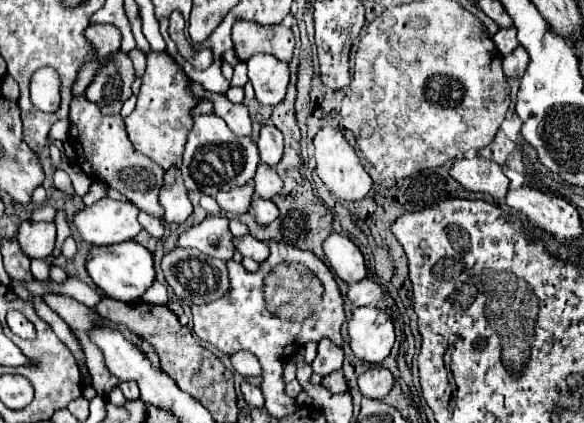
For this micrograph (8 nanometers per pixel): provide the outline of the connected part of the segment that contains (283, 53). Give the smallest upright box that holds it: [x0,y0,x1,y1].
[233,19,293,61]

